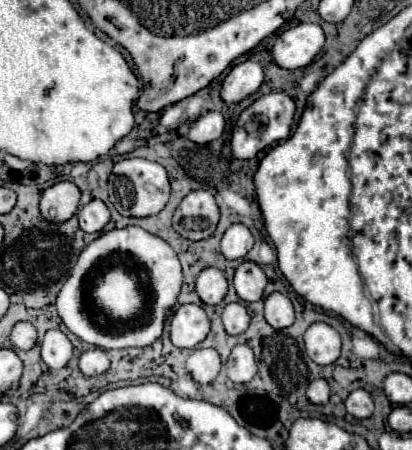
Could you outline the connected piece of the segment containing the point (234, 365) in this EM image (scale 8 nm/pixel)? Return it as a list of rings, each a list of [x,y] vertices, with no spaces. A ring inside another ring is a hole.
[[[236,345],[230,353],[226,367],[228,367],[228,377],[234,383],[248,383],[258,371],[252,349],[248,345]]]

